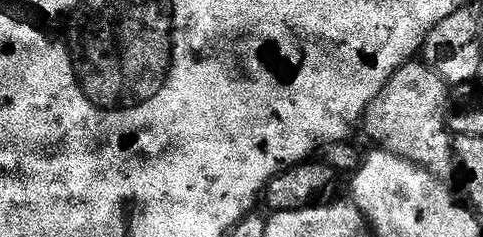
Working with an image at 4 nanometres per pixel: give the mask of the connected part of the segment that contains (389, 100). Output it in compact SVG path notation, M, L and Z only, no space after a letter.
M414 57L387 77L383 89L371 97L359 123L362 128L365 126L366 137L377 142L374 144L427 169L433 175L446 177L455 171L450 119L450 88L435 69Z

